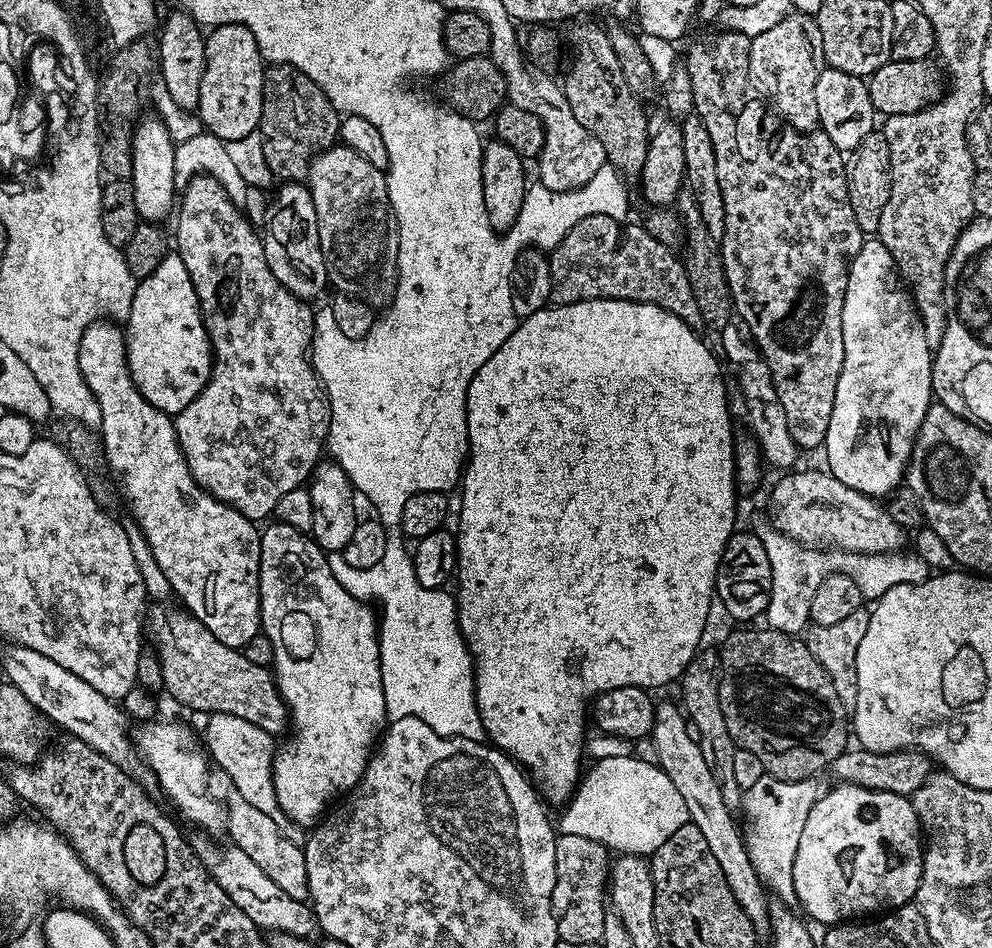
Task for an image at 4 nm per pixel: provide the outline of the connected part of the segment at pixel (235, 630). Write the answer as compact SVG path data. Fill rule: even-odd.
M97 322L82 334L78 350L78 366L88 389L94 394L102 410L98 429L102 441L102 456L120 475L124 496L132 503L132 512L152 547L152 560L160 572L172 583L172 588L184 599L183 607L218 638L231 648L243 649L250 638L261 635L260 626L260 533L261 529L247 520L238 510L219 503L203 488L197 486L186 466L186 458L176 437L173 417L150 406L134 386L128 369L128 355L123 331L115 323Z

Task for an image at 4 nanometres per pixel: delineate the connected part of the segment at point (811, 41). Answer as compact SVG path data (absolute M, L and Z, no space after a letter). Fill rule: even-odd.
M791 14L782 18L776 26L750 40L746 48L746 68L751 79L753 76L770 95L776 96L775 111L791 127L807 134L820 122L814 86L826 65L821 31L815 19L811 15L798 15Z

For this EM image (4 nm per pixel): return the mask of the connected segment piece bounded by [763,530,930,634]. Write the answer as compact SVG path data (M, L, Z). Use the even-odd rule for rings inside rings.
M772 530L769 533L769 536L763 537L772 571L772 593L766 615L768 627L776 628L780 632L800 634L805 631L810 602L814 602L814 590L818 590L821 576L828 576L831 572L841 572L854 578L861 597L868 602L879 600L882 594L886 594L886 590L894 586L917 584L928 579L930 575L928 564L922 557L907 556L907 551L904 550L867 556L857 552L806 548L783 532Z

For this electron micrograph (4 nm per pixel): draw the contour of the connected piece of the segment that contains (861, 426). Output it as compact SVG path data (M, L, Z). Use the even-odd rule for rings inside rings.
M878 238L865 239L863 246L860 247L860 253L853 258L852 264L848 268L848 285L846 286L844 305L842 306L842 342L844 343L842 374L838 378L838 390L834 394L834 410L830 414L832 425L826 430L826 438L822 445L822 452L828 455L830 462L826 468L834 478L838 478L838 482L846 482L846 486L850 486L850 490L858 490L862 494L873 498L887 498L905 483L908 459L912 456L912 447L916 445L916 435L922 426L922 418L934 402L932 390L934 350L928 344L924 321L920 319L920 314L916 310L909 289L906 287L900 272L896 269L894 258L890 254L890 250L886 250L886 246Z

